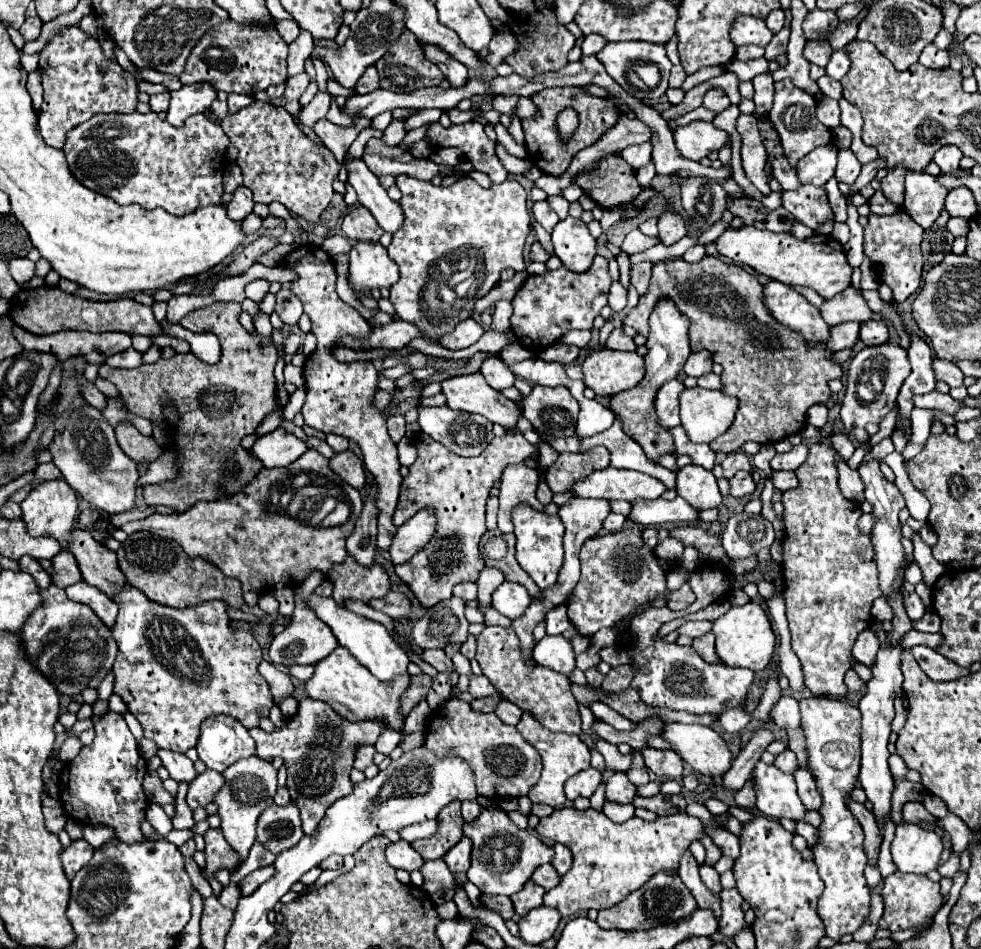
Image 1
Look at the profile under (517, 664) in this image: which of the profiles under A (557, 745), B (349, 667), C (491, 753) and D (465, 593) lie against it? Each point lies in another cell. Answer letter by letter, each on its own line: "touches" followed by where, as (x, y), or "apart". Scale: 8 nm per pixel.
A: touches (548, 727)
B: apart
C: apart
D: apart

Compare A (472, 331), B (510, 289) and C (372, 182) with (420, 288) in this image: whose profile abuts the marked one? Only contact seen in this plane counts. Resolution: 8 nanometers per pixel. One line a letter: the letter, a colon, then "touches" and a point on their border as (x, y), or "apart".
A: touches (453, 329)
B: touches (483, 296)
C: touches (403, 217)

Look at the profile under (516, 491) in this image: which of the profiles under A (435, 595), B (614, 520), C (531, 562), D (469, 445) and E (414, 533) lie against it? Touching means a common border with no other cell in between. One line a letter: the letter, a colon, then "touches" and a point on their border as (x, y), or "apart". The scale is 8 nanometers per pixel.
A: touches (506, 467)
B: apart
C: touches (516, 506)
D: apart
E: apart

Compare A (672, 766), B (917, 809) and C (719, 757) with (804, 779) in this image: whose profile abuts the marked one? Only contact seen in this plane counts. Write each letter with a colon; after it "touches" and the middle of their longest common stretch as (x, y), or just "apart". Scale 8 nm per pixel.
A: apart
B: apart
C: apart

